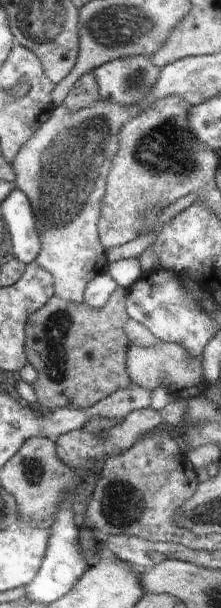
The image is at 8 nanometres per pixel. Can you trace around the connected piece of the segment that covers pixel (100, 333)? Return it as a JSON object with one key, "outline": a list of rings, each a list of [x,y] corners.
{"outline":[[[118,286],[100,309],[91,308],[86,302],[74,305],[71,301],[54,295],[39,310],[28,316],[24,349],[27,360],[38,374],[38,379],[32,387],[35,389],[36,401],[40,408],[87,408],[114,393],[119,387],[126,387],[131,383],[126,359],[127,349],[130,347],[125,332],[126,322],[130,318],[126,312],[126,294],[127,290]]]}

